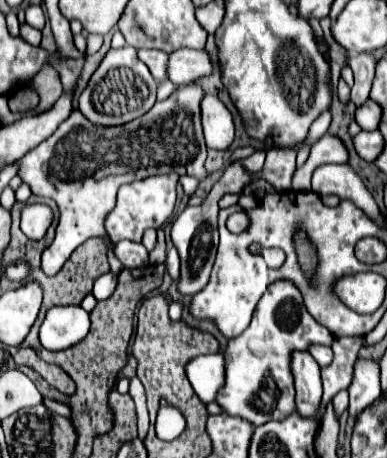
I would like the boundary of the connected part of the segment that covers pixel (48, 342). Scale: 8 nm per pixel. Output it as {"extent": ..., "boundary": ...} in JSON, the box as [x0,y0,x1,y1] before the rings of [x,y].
{"extent":[40,307,90,351],"boundary":[[[52,307],[40,325],[40,341],[50,351],[76,345],[88,335],[90,317],[82,307]]]}

